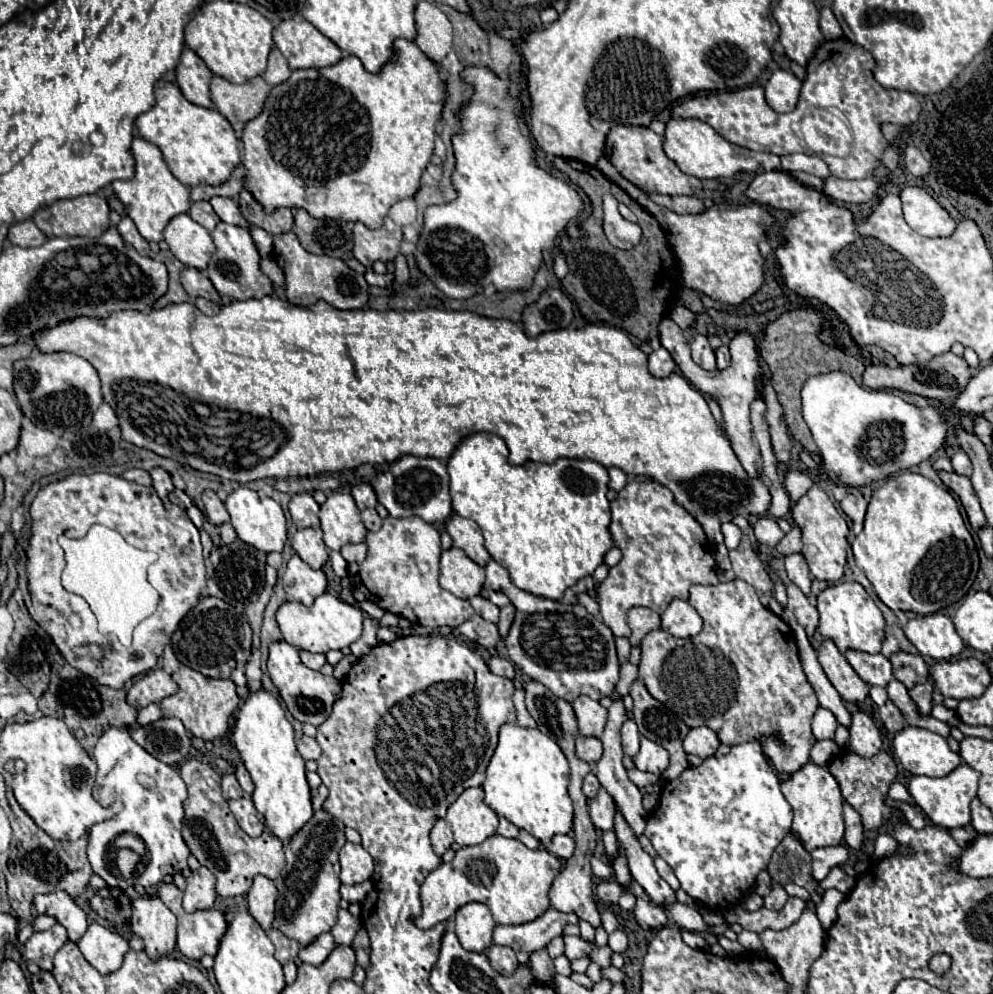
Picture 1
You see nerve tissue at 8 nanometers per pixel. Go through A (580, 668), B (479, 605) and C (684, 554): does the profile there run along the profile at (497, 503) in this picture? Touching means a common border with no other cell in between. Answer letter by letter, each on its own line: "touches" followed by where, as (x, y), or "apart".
A: touches (517, 586)
B: apart
C: touches (609, 522)

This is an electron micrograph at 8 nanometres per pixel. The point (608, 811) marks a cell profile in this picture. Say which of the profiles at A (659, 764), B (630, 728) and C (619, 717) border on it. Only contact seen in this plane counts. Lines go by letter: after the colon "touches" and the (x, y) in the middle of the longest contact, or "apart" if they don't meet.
A: apart
B: apart
C: touches (610, 794)

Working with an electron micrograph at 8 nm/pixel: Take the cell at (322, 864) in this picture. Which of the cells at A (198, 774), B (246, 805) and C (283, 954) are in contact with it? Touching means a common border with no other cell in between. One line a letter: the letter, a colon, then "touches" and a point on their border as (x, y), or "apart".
A: touches (285, 862)
B: apart
C: touches (287, 936)

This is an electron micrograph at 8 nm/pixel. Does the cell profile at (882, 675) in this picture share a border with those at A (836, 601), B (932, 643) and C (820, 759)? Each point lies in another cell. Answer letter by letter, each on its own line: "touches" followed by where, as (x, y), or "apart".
A: touches (862, 650)
B: apart
C: apart

